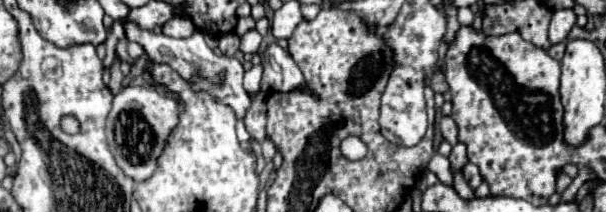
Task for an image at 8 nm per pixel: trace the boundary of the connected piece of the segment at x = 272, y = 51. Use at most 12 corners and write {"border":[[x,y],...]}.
{"border":[[271,43],[263,59],[261,91],[305,89],[297,63]]}

